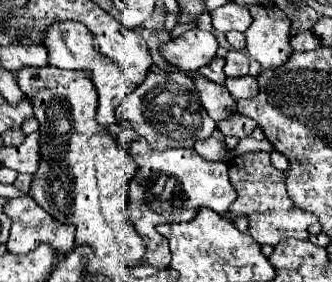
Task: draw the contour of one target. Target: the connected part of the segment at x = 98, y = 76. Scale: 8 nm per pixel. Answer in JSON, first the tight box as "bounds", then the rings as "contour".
{"bounds":[43,21,137,125],"contour":[[[63,21],[63,23],[55,23],[47,29],[47,35],[43,39],[47,53],[49,53],[49,65],[59,67],[59,69],[81,69],[81,71],[89,71],[95,75],[95,89],[99,95],[99,107],[97,107],[97,121],[103,125],[113,125],[117,123],[115,119],[115,109],[119,107],[119,103],[123,101],[123,97],[127,93],[131,93],[137,85],[131,85],[129,81],[123,79],[119,65],[115,65],[115,61],[103,57],[101,53],[97,53],[91,47],[91,33],[89,29],[83,27],[83,23],[75,23],[75,21]]]}

